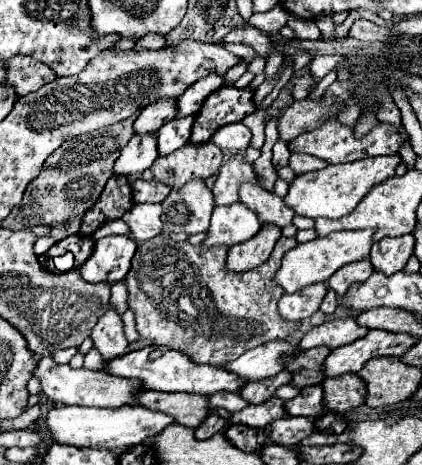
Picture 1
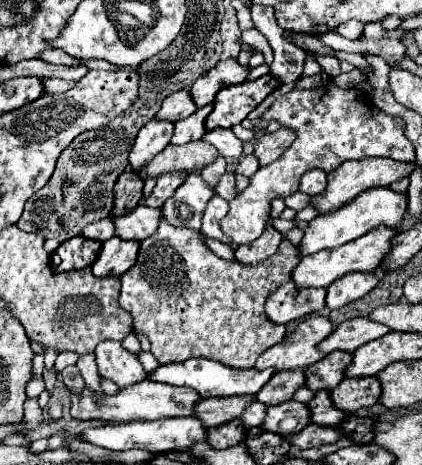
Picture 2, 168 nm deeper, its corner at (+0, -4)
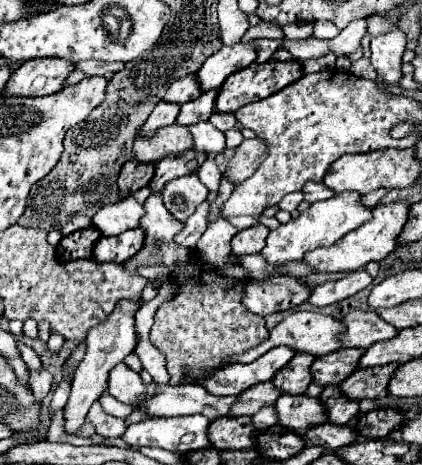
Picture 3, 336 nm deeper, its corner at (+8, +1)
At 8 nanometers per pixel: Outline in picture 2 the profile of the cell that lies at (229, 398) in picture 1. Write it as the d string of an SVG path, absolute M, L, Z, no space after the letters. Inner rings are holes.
M256 403L252 405L252 409L248 409L248 413L244 413L244 417L240 417L244 421L244 427L250 429L250 427L260 427L264 423L264 417L266 417L266 405L264 403Z

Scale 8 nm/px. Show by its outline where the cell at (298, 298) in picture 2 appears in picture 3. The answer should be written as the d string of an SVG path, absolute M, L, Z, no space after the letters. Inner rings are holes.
M270 276L264 280L252 280L244 294L244 306L258 314L268 316L274 312L290 310L310 298L312 288L292 276Z

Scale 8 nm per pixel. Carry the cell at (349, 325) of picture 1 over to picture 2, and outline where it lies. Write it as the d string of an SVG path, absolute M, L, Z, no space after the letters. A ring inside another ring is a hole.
M354 317L340 323L322 343L318 344L317 348L323 353L332 353L335 350L354 353L364 343L374 341L386 335L388 331L390 331L388 327L376 321L370 321L368 317Z

